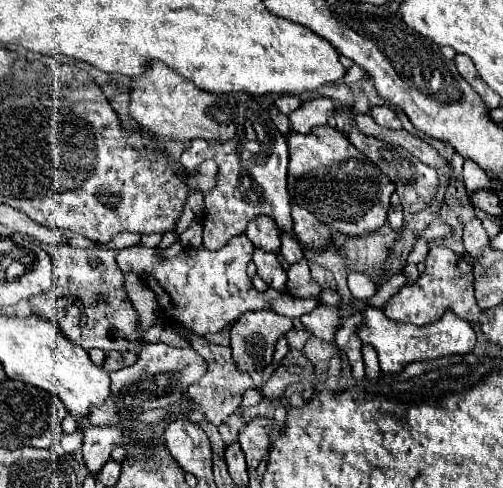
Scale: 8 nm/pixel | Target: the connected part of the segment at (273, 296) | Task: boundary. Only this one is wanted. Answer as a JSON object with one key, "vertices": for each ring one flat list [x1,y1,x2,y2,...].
{"vertices":[[245,234,233,236,219,250,207,250,205,246,183,248,181,254,173,258,161,256,159,248,139,244,117,252,117,266,125,276,135,274,145,282,145,286,157,296,159,308,169,322,183,326,197,336,219,332,249,310,271,310,279,316,299,318,317,306,317,298,293,298,273,288,257,292,245,272,251,262,251,252,253,242]]}

